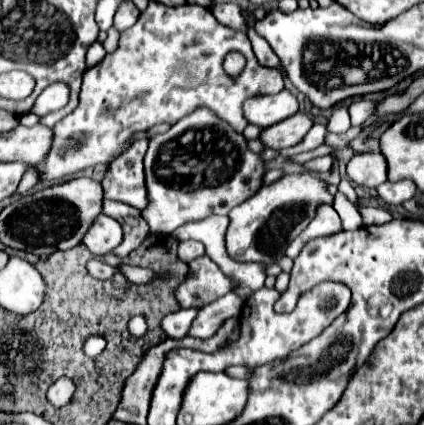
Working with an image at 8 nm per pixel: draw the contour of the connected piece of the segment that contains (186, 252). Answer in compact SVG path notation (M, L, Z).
M184 242L184 246L178 246L178 257L180 260L192 262L198 256L204 256L204 246L200 242Z

